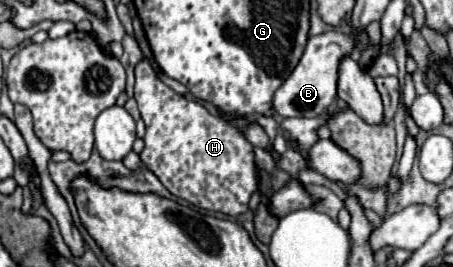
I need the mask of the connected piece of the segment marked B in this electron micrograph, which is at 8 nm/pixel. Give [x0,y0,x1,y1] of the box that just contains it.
[273,30,353,118]

